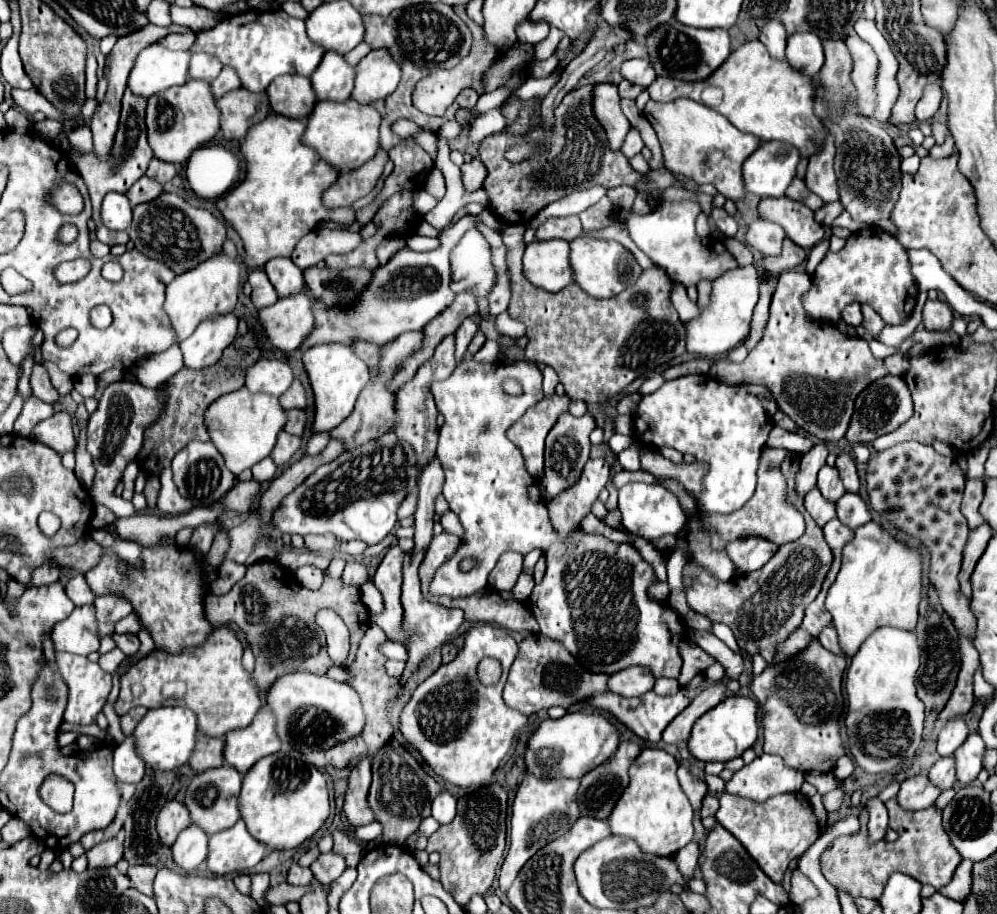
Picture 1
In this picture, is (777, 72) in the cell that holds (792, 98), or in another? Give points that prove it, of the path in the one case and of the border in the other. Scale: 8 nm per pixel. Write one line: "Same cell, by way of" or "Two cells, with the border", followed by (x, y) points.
Same cell, by way of (793, 97)

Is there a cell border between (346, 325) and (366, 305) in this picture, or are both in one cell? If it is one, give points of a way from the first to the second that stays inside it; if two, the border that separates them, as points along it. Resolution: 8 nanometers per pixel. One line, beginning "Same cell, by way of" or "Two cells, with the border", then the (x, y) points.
Same cell, by way of (358, 317)

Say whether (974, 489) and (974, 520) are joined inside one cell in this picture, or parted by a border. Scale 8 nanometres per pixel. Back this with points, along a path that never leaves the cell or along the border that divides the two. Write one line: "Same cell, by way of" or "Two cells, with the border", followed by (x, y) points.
Same cell, by way of (969, 502)

